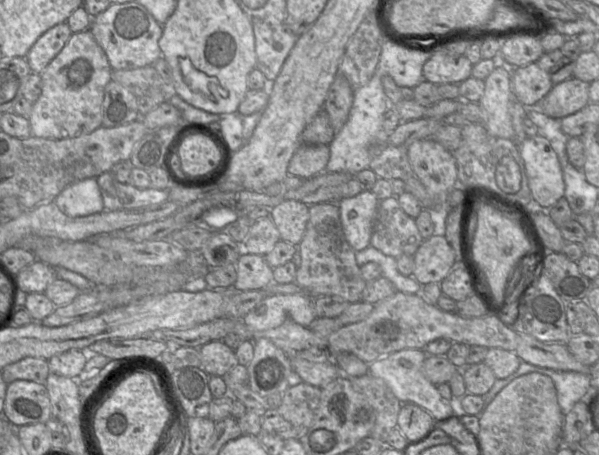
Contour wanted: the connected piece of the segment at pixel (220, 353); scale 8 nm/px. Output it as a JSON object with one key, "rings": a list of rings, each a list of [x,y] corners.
{"rings":[[[212,341],[199,348],[200,369],[209,376],[226,375],[238,364],[235,351],[223,341]]]}

